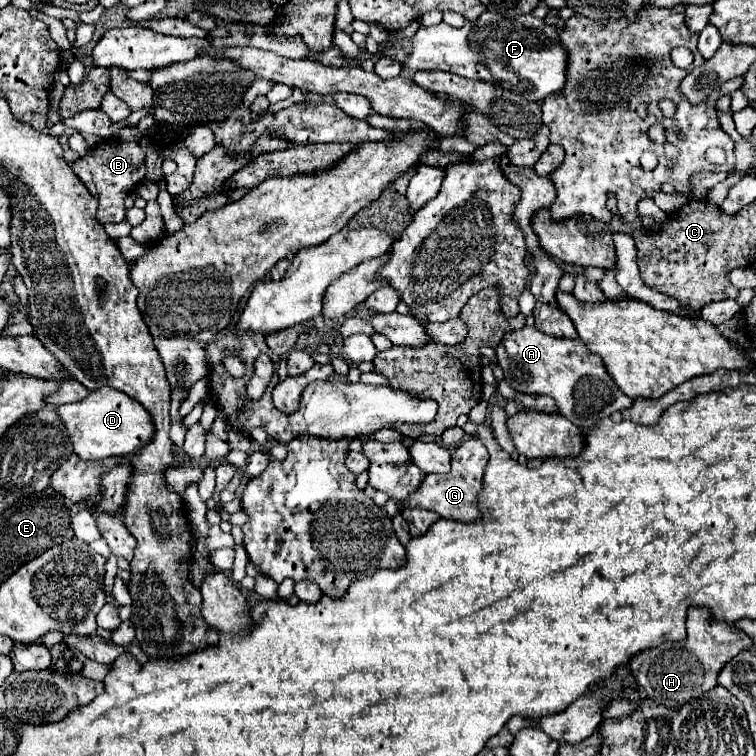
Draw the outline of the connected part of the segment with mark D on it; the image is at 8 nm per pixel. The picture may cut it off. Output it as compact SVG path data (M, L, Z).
M100 387L96 389L96 393L92 391L86 399L76 403L58 405L56 413L60 415L68 431L74 453L82 461L104 459L110 455L116 455L116 457L132 455L154 435L154 427L150 423L148 411L144 411L142 405L138 405L134 399L130 399L128 395L112 387Z

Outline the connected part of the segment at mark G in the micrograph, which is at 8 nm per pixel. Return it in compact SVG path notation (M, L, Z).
M472 437L468 441L464 439L452 451L452 469L442 475L436 475L436 473L426 475L422 479L422 483L418 485L418 489L414 489L402 501L402 509L410 509L410 507L430 509L444 519L462 521L462 523L472 523L472 521L482 519L482 511L478 507L478 495L482 491L482 477L484 477L484 469L488 465L488 459L490 459L490 455L488 455L486 447L480 443L480 439L476 439L476 437Z

